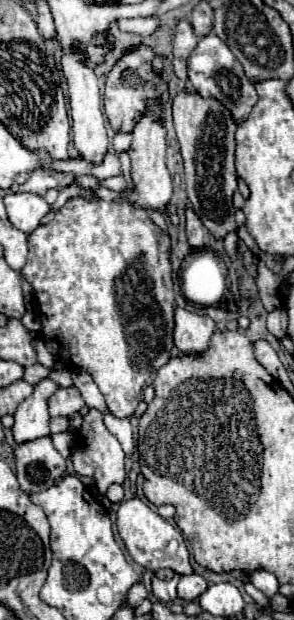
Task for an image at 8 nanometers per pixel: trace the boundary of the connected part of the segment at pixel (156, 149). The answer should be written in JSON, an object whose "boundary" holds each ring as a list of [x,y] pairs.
{"boundary":[[[153,104],[149,108],[149,112],[137,122],[135,130],[133,130],[133,142],[131,142],[131,150],[129,150],[129,158],[131,158],[131,178],[133,178],[133,188],[131,190],[123,190],[123,192],[113,192],[109,188],[99,188],[95,192],[97,198],[101,200],[111,200],[111,202],[129,202],[133,206],[141,206],[141,208],[151,208],[157,212],[165,212],[167,202],[171,200],[171,174],[165,166],[165,126],[161,120],[161,112],[163,108]]]}

